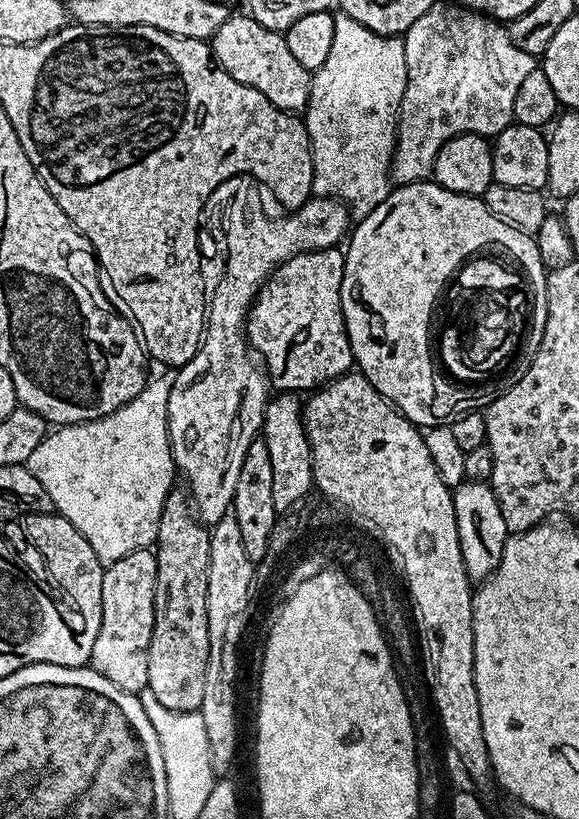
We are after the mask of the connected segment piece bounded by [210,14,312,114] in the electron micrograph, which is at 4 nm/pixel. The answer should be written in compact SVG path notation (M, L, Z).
M230 14L226 22L218 26L210 41L212 59L222 70L226 70L226 74L230 74L230 78L234 78L234 82L254 86L254 90L266 94L266 98L270 98L270 102L283 112L303 113L308 107L312 85L306 66L294 59L290 46L286 46L283 32L266 30L266 26L259 24L252 15L243 15Z

